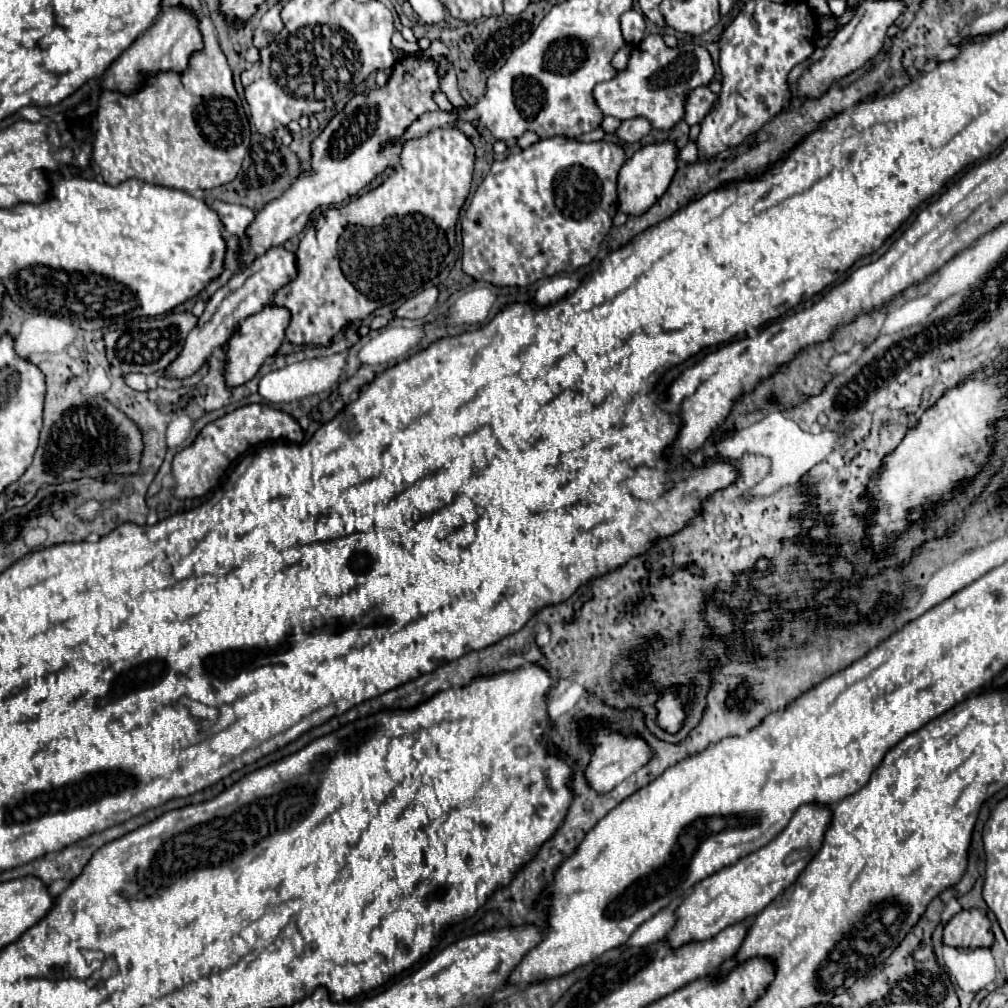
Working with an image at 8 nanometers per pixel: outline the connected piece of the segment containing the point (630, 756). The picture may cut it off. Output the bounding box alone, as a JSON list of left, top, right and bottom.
[586,730,652,794]

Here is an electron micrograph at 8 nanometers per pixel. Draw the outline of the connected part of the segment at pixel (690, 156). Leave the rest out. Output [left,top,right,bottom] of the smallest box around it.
[680,140,698,162]

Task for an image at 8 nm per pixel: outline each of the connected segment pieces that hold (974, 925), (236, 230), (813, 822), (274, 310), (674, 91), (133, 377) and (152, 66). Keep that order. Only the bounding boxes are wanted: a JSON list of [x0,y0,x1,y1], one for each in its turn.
[[942,908,994,948],[212,202,256,238],[662,804,830,950],[224,304,290,388],[594,34,714,130],[126,374,148,392],[100,6,202,96]]

